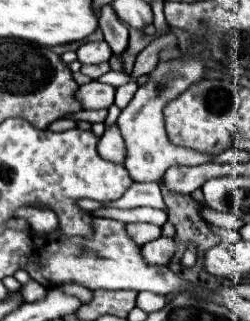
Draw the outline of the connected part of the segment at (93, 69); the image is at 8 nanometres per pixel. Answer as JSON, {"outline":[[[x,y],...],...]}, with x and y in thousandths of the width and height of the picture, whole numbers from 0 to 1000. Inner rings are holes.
{"outline":[[[400,193],[400,199],[328,199],[328,212],[320,212],[320,224],[344,231],[344,237],[360,237],[368,249],[384,249],[384,237],[424,231],[432,218],[440,218],[432,193]]]}

